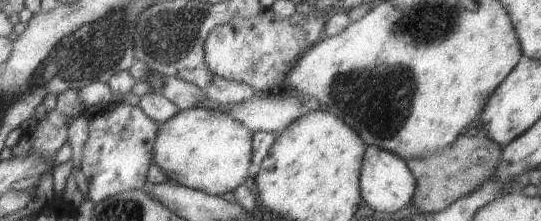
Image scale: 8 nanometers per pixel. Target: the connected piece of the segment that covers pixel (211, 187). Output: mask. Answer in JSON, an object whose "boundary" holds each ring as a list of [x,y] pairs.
{"boundary":[[[214,107],[179,110],[169,120],[157,124],[151,163],[158,166],[170,182],[222,197],[234,191],[252,173],[251,134],[246,126]]]}

